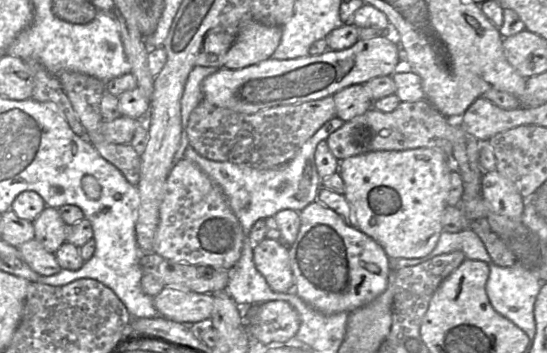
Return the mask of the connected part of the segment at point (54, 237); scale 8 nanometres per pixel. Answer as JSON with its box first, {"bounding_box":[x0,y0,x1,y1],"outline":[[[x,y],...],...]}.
{"bounding_box":[33,206,66,252],"outline":[[[46,206],[33,221],[35,239],[49,252],[56,250],[66,242],[66,224],[57,208]]]}

